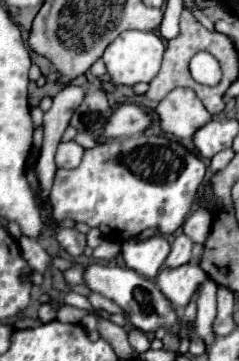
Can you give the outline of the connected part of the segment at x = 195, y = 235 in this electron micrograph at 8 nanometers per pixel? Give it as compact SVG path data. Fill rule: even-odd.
M198 207L192 215L188 215L188 219L184 221L182 225L182 231L194 241L194 243L204 243L208 233L210 233L210 227L212 227L212 215Z

